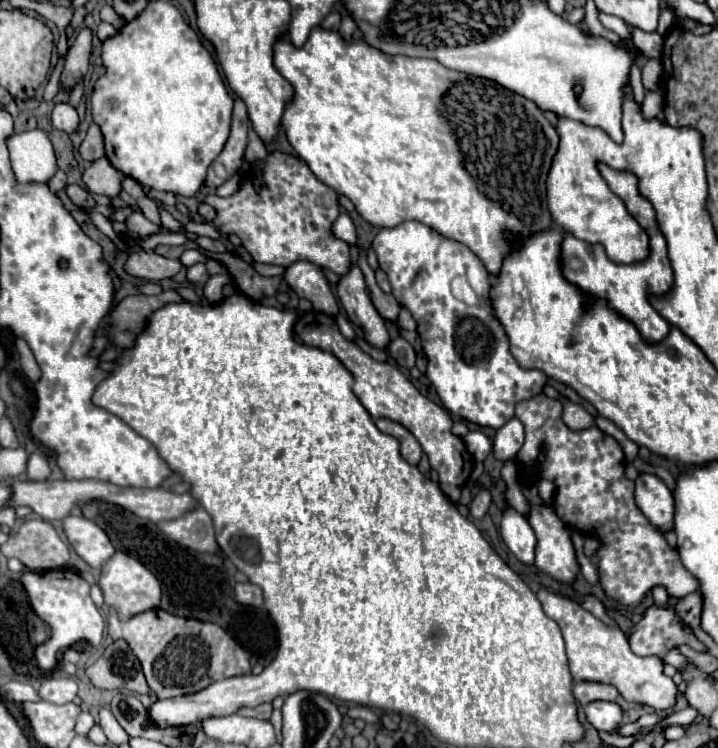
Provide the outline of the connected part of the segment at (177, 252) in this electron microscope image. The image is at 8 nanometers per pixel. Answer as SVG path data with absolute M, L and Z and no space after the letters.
M189 242L185 246L157 246L155 252L161 256L167 256L167 258L179 258L187 248L197 248L197 246L193 242Z

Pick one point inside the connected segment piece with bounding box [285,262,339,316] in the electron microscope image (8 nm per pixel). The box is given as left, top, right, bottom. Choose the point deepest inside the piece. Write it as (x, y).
(308, 280)

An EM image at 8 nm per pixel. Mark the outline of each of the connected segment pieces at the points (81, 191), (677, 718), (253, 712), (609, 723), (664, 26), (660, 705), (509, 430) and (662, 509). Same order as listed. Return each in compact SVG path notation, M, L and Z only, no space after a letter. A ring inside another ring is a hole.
M77 184L67 186L67 196L71 198L73 204L77 204L77 206L81 206L81 208L85 208L85 210L91 210L91 208L95 206L95 204L93 204L93 196L91 196L85 188L81 188L81 186L77 186Z
M685 708L685 710L681 710L681 712L675 712L673 716L669 716L665 722L661 722L661 726L657 724L657 728L655 728L655 732L661 732L661 728L663 728L663 724L677 724L677 726L689 726L695 718L699 716L699 712L695 710L695 708Z
M259 704L255 708L241 708L239 714L241 716L253 716L253 718L259 718L259 720L269 720L271 716L271 704Z
M591 702L583 710L589 724L597 730L613 732L621 724L623 710L615 702Z
M665 6L665 8L661 8L661 12L659 12L659 26L657 26L657 32L661 34L661 36L665 36L671 28L673 28L673 24L675 24L675 14Z
M541 588L535 596L543 604L545 614L553 618L563 632L565 648L567 648L567 664L569 664L573 684L575 682L611 684L619 690L619 694L627 702L645 704L655 710L667 710L675 706L677 686L669 676L663 674L661 658L633 654L629 648L629 640L621 628L603 624L599 618L595 618L591 612L587 612L583 606L579 606L569 598L563 598L545 588Z
M511 418L495 434L495 444L493 444L495 458L499 458L499 460L515 460L515 454L523 446L523 440L525 440L523 424L517 418Z
M639 474L635 480L635 500L655 528L663 534L673 530L673 496L663 480L653 474Z

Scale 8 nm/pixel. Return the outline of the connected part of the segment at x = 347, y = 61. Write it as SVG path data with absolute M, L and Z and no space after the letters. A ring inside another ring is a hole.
M317 26L307 42L301 48L295 48L287 34L279 36L275 46L273 46L273 64L285 76L285 80L293 86L293 100L291 104L285 106L281 126L285 126L285 134L293 150L301 160L307 162L311 172L329 188L333 188L337 194L347 196L357 212L371 222L373 226L379 228L391 228L395 224L401 224L403 220L419 220L427 224L429 228L435 228L437 232L443 232L443 236L451 236L451 240L459 240L467 244L485 264L485 268L495 274L501 268L503 256L513 250L513 244L503 240L503 232L511 234L533 234L539 230L547 230L551 226L551 216L547 212L547 202L545 202L545 178L547 178L547 168L551 168L551 156L555 156L555 148L559 142L557 130L549 124L549 120L543 116L543 112L527 98L503 88L501 84L477 76L469 76L463 72L455 72L445 68L433 58L409 58L401 54L385 54L373 46L369 46L365 40L345 40L337 30L325 30ZM457 100L475 100L475 108L469 110L469 104L457 102Z

